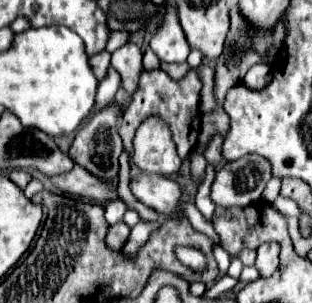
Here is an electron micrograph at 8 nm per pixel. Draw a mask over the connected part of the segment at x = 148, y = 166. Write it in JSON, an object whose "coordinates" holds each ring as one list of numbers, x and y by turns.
{"coordinates":[[146,119,134,135,134,165,144,173,172,175,180,169,180,157,176,153,176,145,172,141,168,125,158,119]]}

